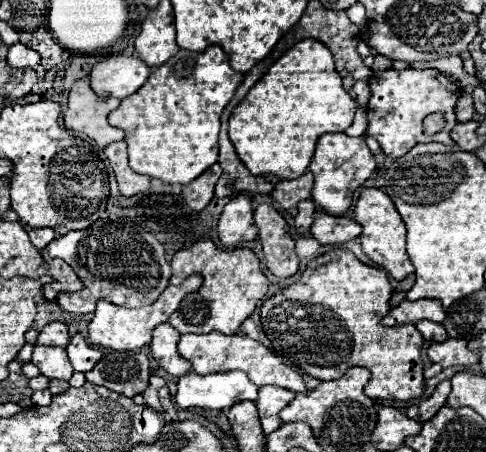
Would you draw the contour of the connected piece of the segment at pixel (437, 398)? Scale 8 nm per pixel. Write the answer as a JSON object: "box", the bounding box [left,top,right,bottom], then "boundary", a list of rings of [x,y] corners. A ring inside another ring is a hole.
{"box":[406,381,450,423],"boundary":[[[442,381],[428,399],[424,399],[420,405],[408,407],[406,415],[408,415],[410,419],[418,421],[418,423],[426,423],[428,419],[434,417],[434,413],[436,413],[440,407],[446,405],[448,393],[450,393],[450,381]]]}

